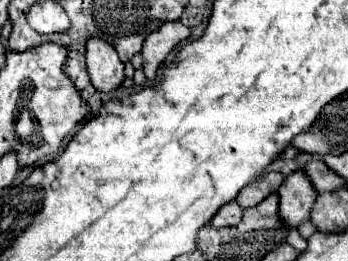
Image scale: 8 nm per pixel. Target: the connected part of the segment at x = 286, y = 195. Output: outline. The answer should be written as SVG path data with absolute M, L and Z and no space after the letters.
M303 170L289 174L283 180L277 194L279 194L279 220L283 220L285 226L297 228L301 222L309 220L309 212L317 198L317 192Z

